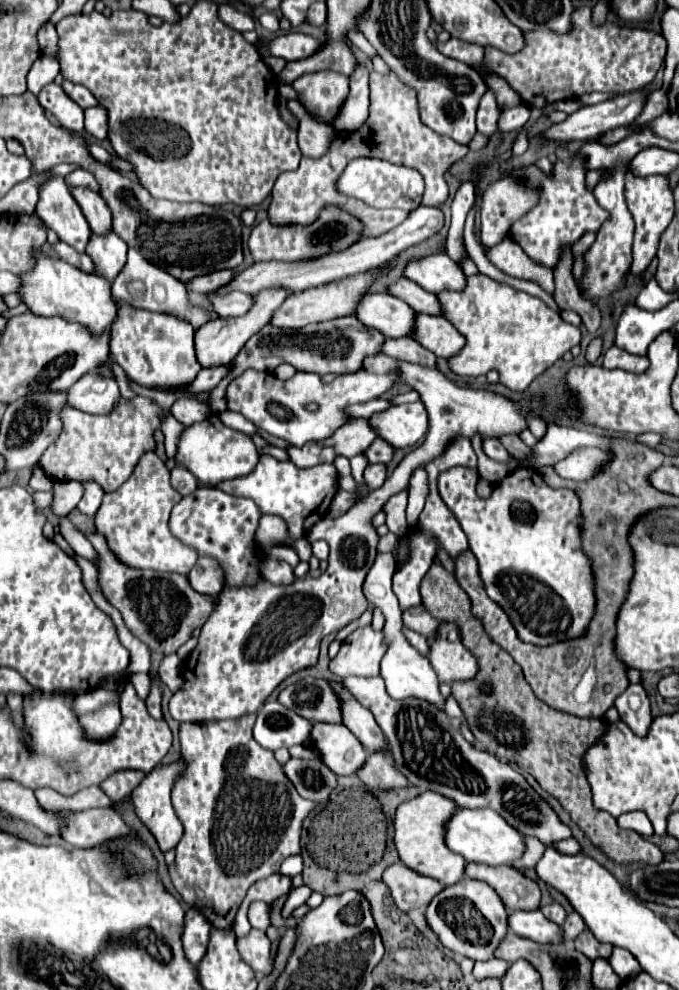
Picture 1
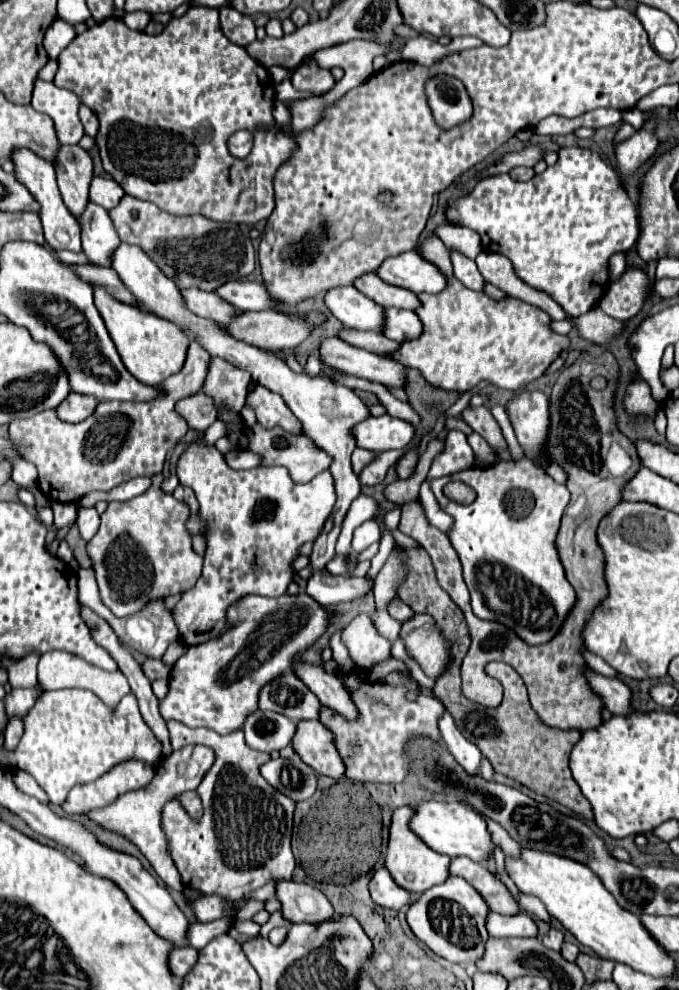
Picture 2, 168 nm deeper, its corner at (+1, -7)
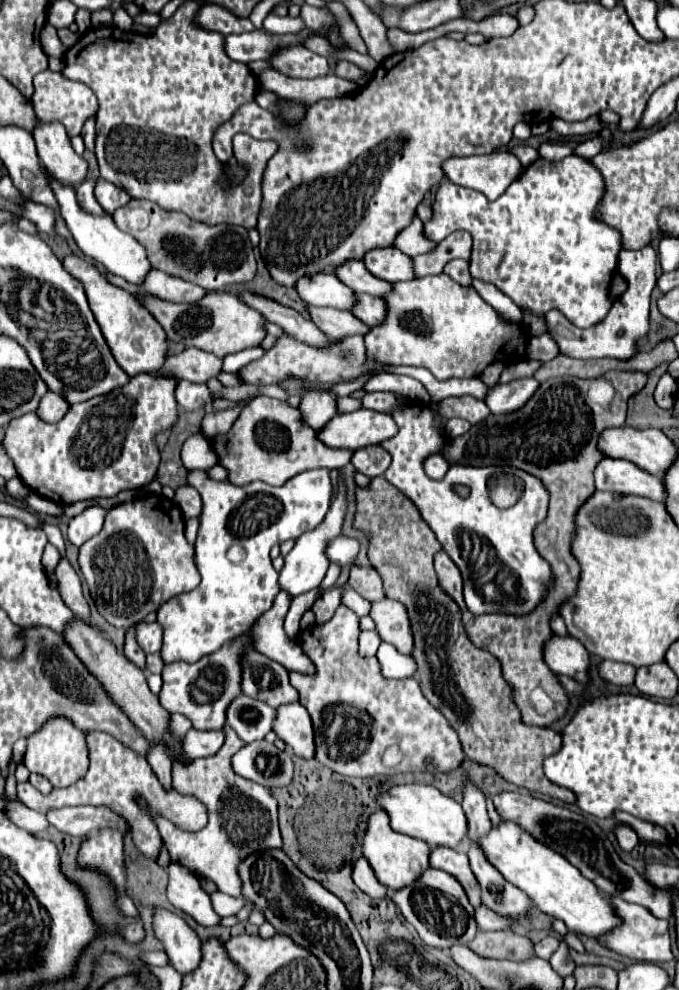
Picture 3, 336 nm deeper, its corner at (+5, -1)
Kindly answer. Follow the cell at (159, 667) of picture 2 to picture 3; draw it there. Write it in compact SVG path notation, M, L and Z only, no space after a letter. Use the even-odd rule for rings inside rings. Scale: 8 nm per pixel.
M135 626L125 632L123 652L125 652L125 656L127 656L133 664L137 664L137 668L143 670L143 666L145 666L145 652L141 650L141 646L139 646L137 640L135 640Z

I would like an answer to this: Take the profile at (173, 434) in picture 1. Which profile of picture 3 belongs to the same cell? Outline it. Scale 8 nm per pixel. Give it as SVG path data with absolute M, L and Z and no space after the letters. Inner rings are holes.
M325 468L301 472L291 480L287 480L281 488L273 488L265 482L251 482L239 488L229 482L209 480L209 476L205 476L203 470L189 472L187 480L193 488L197 488L197 492L203 498L203 512L199 516L201 526L195 542L195 564L201 574L201 584L191 592L171 598L157 612L157 622L163 626L163 648L161 648L163 664L171 662L193 664L199 658L213 654L213 650L219 650L225 642L245 634L253 624L253 618L257 618L257 614L263 614L273 606L273 600L279 590L277 590L277 570L273 568L269 558L271 546L283 544L285 540L297 540L301 534L315 530L323 522L329 510L329 498L333 492L329 470ZM233 544L245 550L245 558L237 564L227 558L227 550Z

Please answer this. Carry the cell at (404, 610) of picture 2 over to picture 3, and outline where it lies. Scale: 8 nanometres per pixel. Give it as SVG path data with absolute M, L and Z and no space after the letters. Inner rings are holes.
M351 566L347 582L353 590L357 590L369 602L377 602L383 596L383 584L375 568Z

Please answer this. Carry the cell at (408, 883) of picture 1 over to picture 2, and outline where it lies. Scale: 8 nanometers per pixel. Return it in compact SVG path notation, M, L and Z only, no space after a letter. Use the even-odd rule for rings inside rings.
M377 868L371 882L369 882L369 890L373 900L383 906L383 908L391 908L391 910L403 910L407 908L415 896L411 892L407 892L405 888L401 888L391 874L387 872L387 868Z

